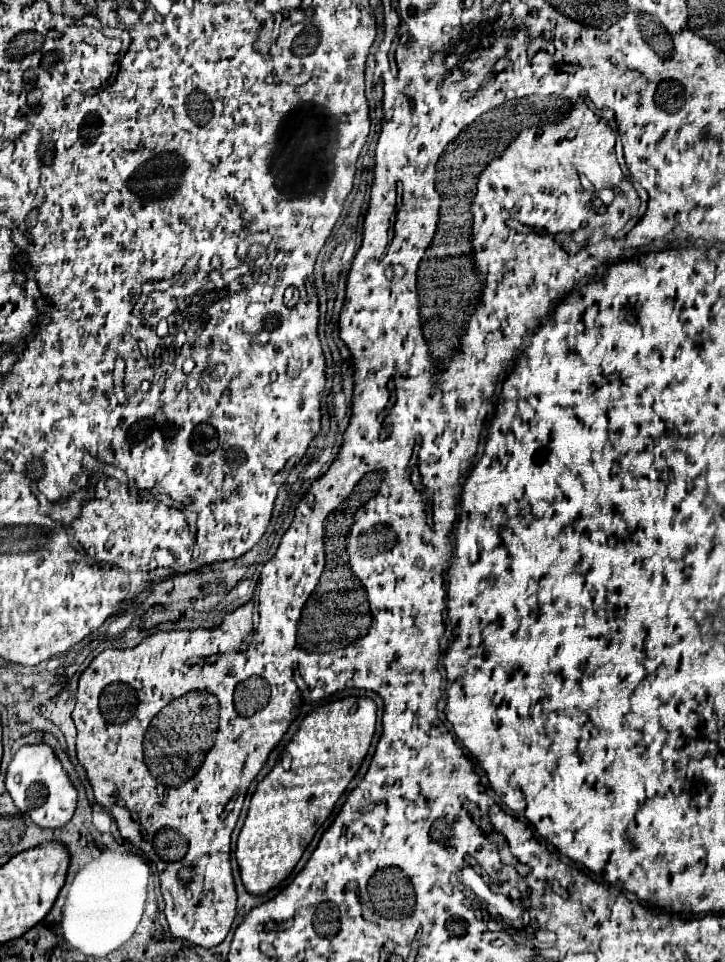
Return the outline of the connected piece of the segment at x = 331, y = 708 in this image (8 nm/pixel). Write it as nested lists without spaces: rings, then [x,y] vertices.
[[[344,697],[332,701],[324,707],[318,707],[302,721],[298,733],[286,747],[286,751],[292,757],[290,769],[286,771],[278,761],[276,767],[258,783],[250,801],[248,817],[238,837],[236,861],[242,883],[250,895],[266,895],[270,889],[280,885],[292,873],[304,849],[316,835],[318,827],[328,819],[336,801],[340,799],[352,777],[358,773],[372,743],[374,727],[376,727],[376,703],[368,697]]]

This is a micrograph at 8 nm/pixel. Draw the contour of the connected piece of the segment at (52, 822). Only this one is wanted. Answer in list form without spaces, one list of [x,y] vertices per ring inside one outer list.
[[[24,745],[18,749],[18,753],[12,757],[6,769],[6,791],[10,793],[14,805],[30,815],[32,823],[36,823],[42,829],[58,829],[64,827],[76,809],[76,789],[70,783],[66,771],[62,769],[60,761],[56,759],[54,751],[46,745]]]

